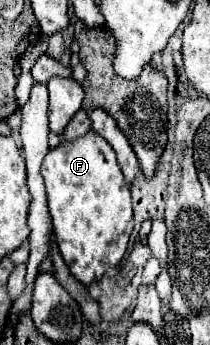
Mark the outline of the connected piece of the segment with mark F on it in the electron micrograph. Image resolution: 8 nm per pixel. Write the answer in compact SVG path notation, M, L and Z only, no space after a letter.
M94 130L86 132L86 136L82 136L78 140L70 140L70 142L64 140L58 148L54 148L46 154L44 164L42 164L42 178L46 184L54 238L60 248L60 254L62 254L66 266L70 268L70 272L84 286L90 286L92 282L98 282L108 268L114 268L120 264L120 260L126 254L128 240L130 240L130 234L134 228L130 188L124 182L124 176L122 176L116 156L114 156L114 150Z

